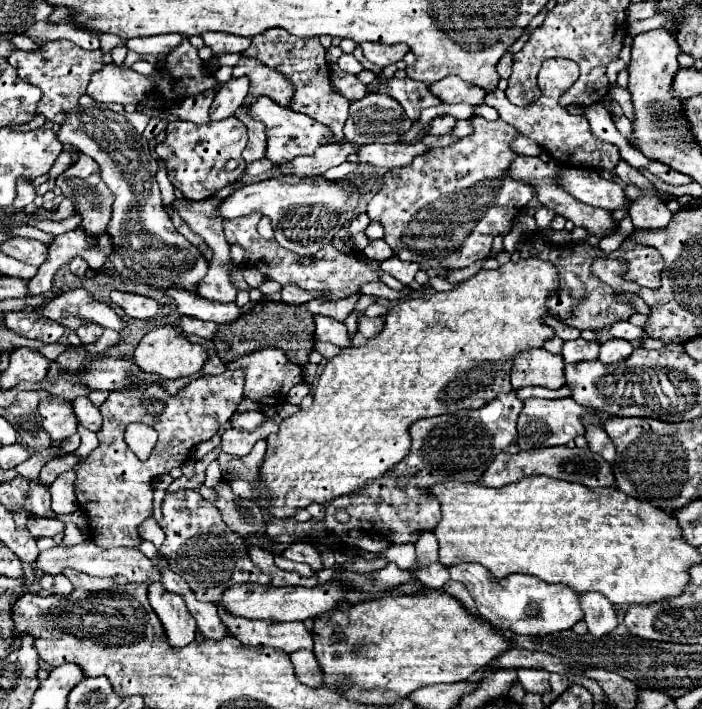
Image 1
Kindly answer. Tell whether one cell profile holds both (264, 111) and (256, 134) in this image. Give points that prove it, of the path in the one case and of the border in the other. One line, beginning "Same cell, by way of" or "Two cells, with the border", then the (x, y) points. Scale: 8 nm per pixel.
Two cells, with the border (245, 106), (245, 110), (247, 111), (248, 117), (250, 117), (250, 119), (262, 122), (266, 126), (267, 141), (264, 158)

